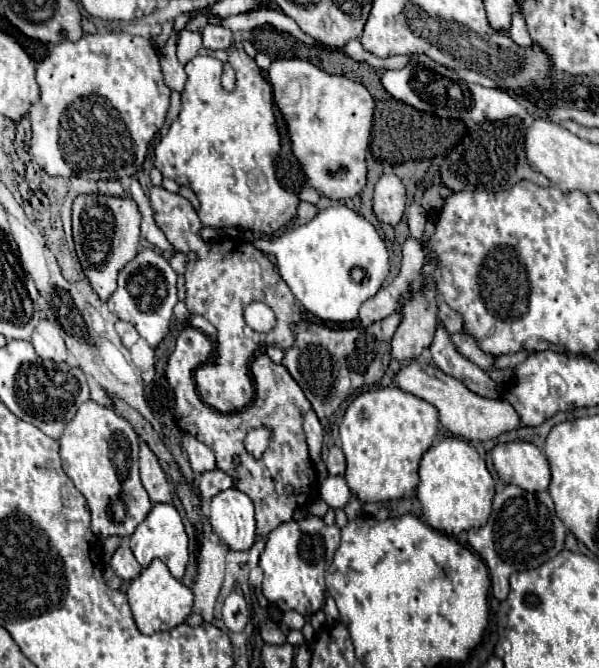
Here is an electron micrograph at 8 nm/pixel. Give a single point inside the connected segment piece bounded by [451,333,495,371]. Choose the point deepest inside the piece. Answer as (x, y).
(467, 345)

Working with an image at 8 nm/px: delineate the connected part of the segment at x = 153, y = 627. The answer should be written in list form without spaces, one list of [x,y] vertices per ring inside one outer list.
[[[155,559],[149,567],[145,567],[141,571],[141,575],[137,579],[133,579],[129,583],[127,597],[129,597],[129,605],[131,605],[139,631],[143,631],[147,635],[151,635],[153,631],[169,631],[169,629],[185,623],[185,619],[189,617],[189,613],[193,609],[193,591],[189,587],[185,587],[179,579],[175,579],[171,575],[171,571],[167,569],[167,565],[159,559]]]

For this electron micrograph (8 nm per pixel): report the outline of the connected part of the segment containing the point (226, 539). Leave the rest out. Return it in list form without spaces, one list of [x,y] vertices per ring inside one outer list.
[[[235,487],[211,499],[209,521],[221,541],[233,551],[247,551],[255,541],[253,501]]]

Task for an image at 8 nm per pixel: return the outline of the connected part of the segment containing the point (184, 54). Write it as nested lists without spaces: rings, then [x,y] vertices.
[[[181,31],[179,47],[177,47],[177,59],[179,59],[179,63],[185,65],[187,61],[191,61],[191,57],[195,57],[199,49],[201,49],[201,33]]]

